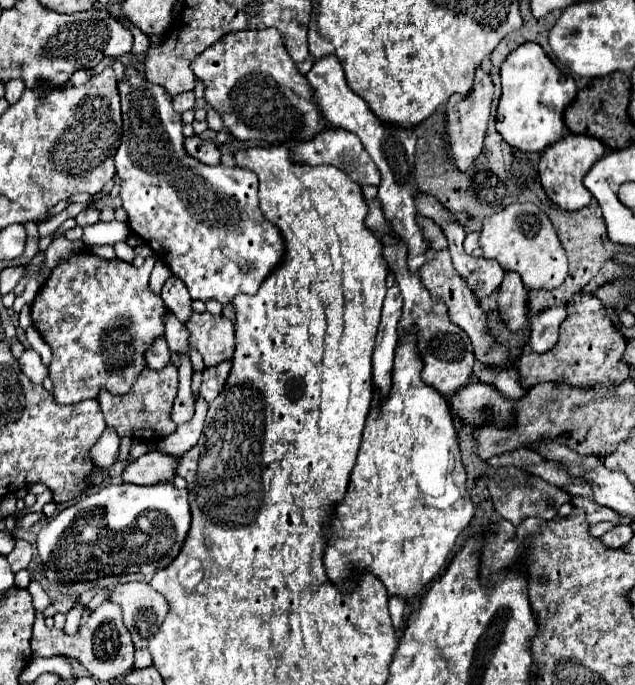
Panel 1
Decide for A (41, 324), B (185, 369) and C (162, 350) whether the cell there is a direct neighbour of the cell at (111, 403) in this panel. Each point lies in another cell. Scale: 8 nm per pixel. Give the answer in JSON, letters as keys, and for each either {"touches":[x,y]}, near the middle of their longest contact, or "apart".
{"A":{"touches":[123,394]},"B":{"touches":[178,387]},"C":{"touches":[159,369]}}

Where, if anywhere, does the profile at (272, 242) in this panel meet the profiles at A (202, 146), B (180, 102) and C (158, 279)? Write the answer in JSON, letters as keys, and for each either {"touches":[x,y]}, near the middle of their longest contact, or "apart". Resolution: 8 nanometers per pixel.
{"A":{"touches":[195,158]},"B":{"touches":[174,108]},"C":{"touches":[165,265]}}

